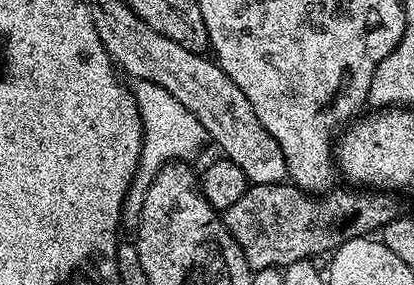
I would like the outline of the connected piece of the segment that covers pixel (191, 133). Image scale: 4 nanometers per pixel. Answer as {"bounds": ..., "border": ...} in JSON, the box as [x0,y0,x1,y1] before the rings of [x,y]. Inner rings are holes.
{"bounds":[122,82,206,229],"border":[[[137,82],[134,87],[136,104],[138,105],[138,113],[142,119],[142,129],[144,130],[144,144],[142,145],[142,153],[140,154],[140,166],[136,168],[136,176],[132,178],[132,186],[128,189],[128,196],[124,198],[124,210],[122,212],[122,223],[125,228],[134,229],[140,223],[140,214],[142,213],[142,201],[144,195],[150,189],[152,179],[162,168],[173,161],[191,160],[191,155],[196,155],[203,149],[206,144],[206,136],[202,125],[198,121],[198,117],[194,117],[194,113],[186,110],[178,101],[174,101],[174,97],[170,97],[170,93],[166,93],[166,89],[162,89],[156,83]]]}

